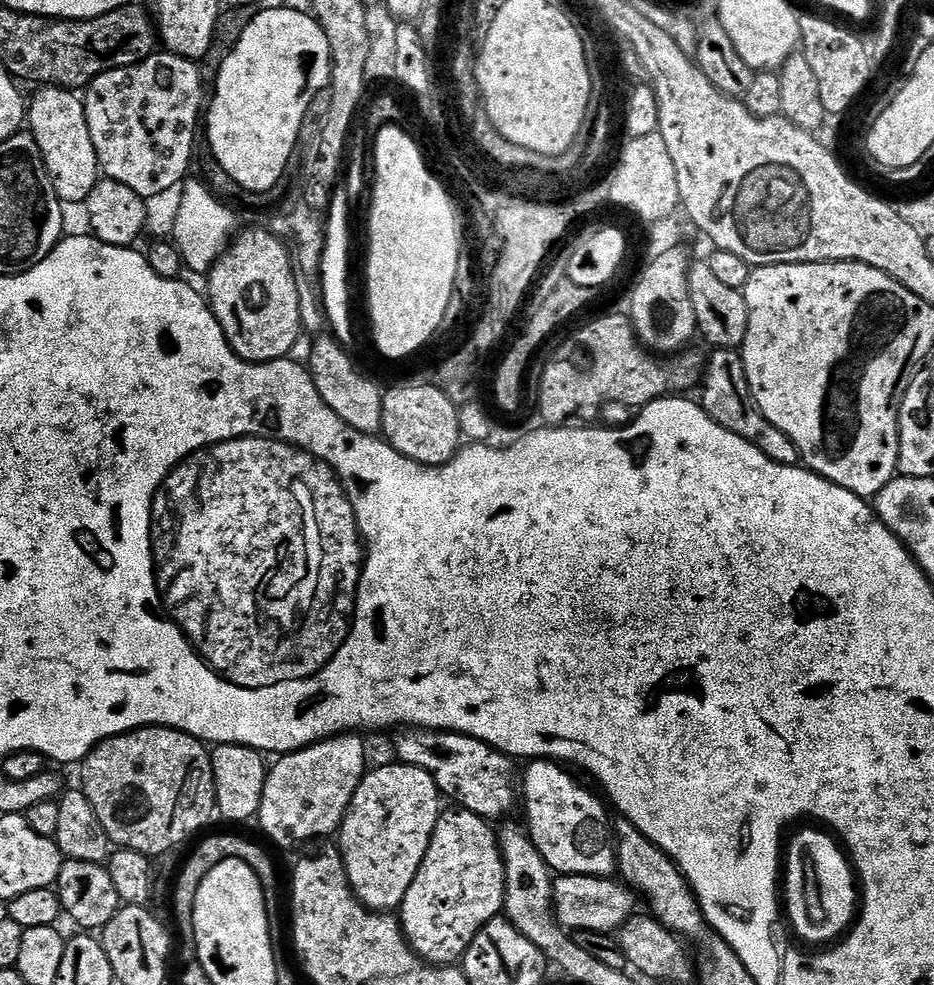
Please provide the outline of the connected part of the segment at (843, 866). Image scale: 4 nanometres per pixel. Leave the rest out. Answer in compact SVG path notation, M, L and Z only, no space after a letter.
M819 827L816 828L804 828L789 844L787 841L786 867L782 872L782 892L783 895L784 892L788 895L786 916L787 919L788 916L792 919L793 930L802 939L809 940L812 944L820 944L816 946L824 946L837 938L843 937L849 931L850 925L858 912L858 880L854 875L854 869L845 849L827 831L821 830Z

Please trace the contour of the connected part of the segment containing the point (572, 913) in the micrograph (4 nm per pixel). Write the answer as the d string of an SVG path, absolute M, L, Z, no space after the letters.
M560 876L553 886L557 923L565 930L615 933L637 911L638 896L627 884L603 876Z

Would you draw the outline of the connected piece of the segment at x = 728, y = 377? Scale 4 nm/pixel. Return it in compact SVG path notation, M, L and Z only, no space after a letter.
M717 348L711 354L713 356L709 355L704 365L704 378L699 389L700 396L698 395L698 403L704 413L714 422L718 422L718 426L730 430L730 434L738 434L738 438L762 450L762 454L766 454L774 462L799 465L800 452L792 439L782 434L778 426L770 423L756 405L756 399L750 390L750 382L746 378L743 355L735 348Z

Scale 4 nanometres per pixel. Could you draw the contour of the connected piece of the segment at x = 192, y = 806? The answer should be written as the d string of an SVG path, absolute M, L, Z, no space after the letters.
M149 726L138 728L135 732L123 732L120 736L111 736L110 739L96 745L95 750L82 761L80 770L80 780L84 783L81 784L82 790L86 794L86 798L90 798L90 806L94 806L95 812L98 813L98 819L102 821L102 827L106 829L106 834L110 837L117 849L125 848L126 850L134 850L143 856L157 858L156 856L162 855L163 852L168 852L171 848L178 847L183 840L190 839L195 832L201 831L200 833L203 833L205 831L203 828L207 826L208 819L214 816L216 812L216 791L214 790L211 751L206 747L205 741L197 740L189 732L180 732L176 728Z

